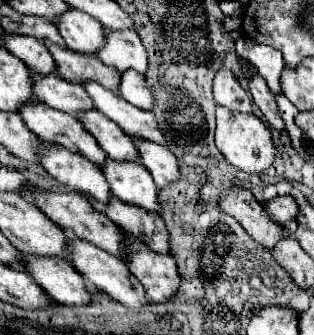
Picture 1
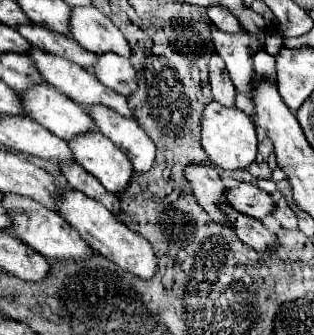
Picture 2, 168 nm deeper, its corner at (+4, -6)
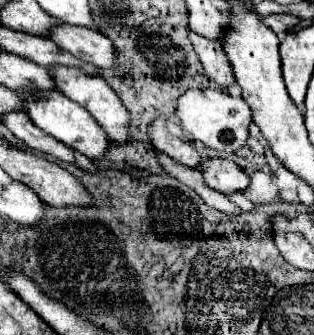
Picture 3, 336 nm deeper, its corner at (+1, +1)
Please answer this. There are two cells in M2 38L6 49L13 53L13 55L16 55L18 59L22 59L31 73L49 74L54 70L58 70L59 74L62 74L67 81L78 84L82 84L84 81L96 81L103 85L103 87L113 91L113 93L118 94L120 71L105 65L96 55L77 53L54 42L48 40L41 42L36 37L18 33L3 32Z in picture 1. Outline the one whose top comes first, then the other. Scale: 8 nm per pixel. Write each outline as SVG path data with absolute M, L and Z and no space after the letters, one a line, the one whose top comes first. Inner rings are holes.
M3 32L2 38L6 49L22 59L31 73L49 74L56 70L55 60L40 39L11 32Z
M44 40L44 45L56 63L56 70L67 81L82 84L84 81L96 81L103 87L118 94L120 71L105 65L96 55L85 55Z

